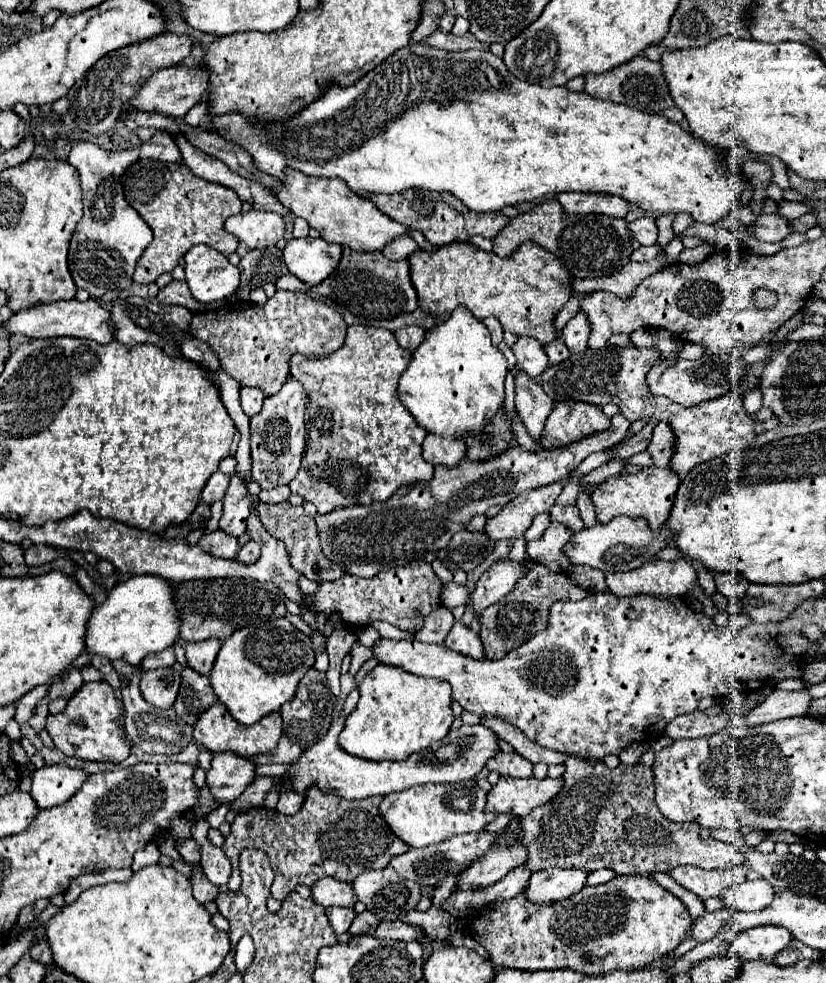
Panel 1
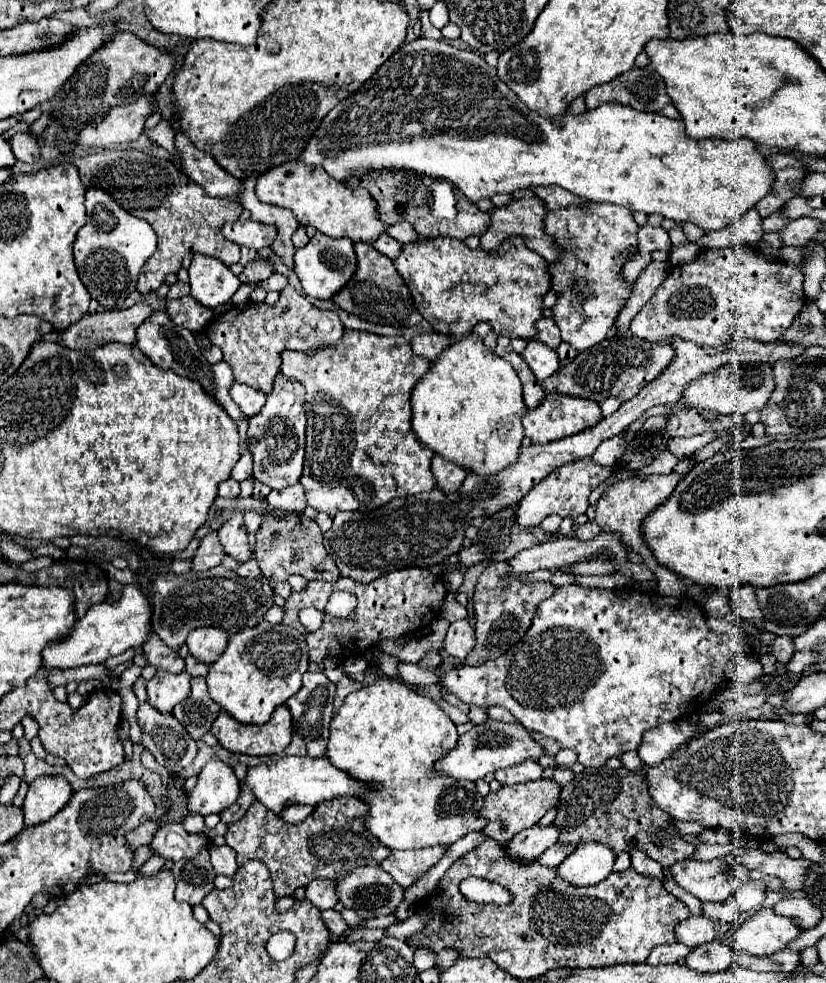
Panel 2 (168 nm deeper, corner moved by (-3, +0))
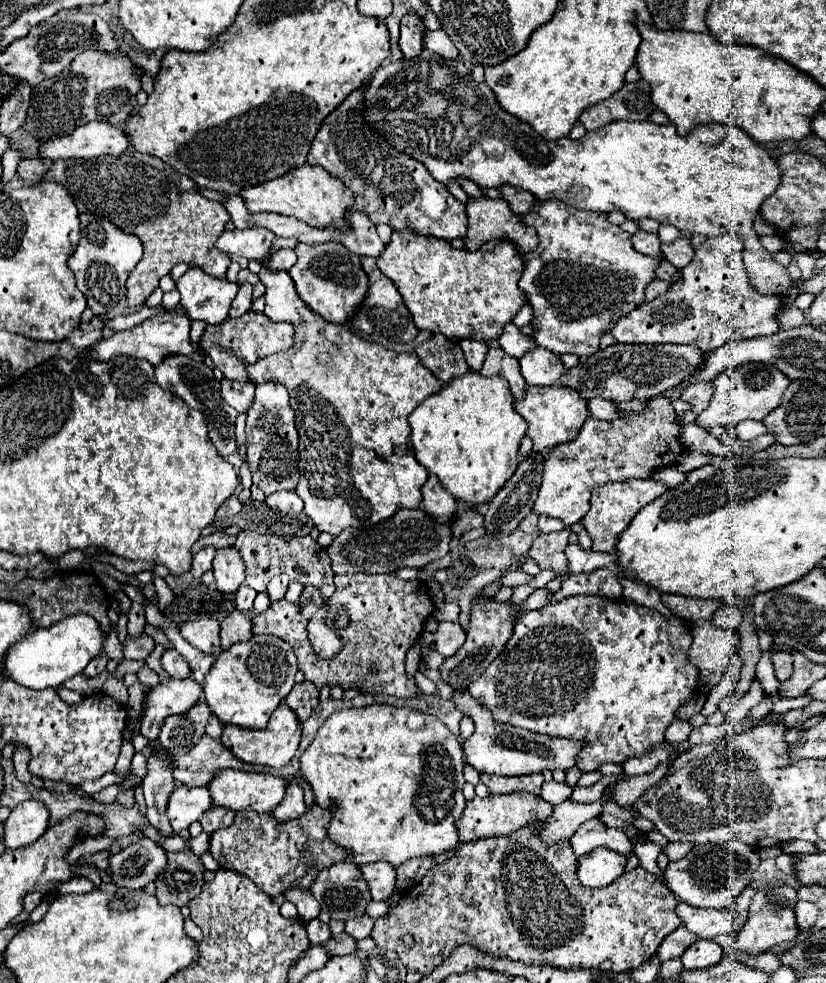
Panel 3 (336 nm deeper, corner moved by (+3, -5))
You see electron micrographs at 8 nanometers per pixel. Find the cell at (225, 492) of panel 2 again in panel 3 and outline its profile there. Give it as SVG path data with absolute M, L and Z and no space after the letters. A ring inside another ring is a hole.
M228 498L220 508L218 508L218 518L232 518L232 516L236 516L238 512L242 510L242 504L240 504L240 500L238 498Z

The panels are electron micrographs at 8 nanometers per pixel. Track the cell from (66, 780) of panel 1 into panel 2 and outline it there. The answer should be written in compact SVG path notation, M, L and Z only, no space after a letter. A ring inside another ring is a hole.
M42 775L28 787L24 799L24 823L38 825L54 817L72 797L72 785L64 775Z

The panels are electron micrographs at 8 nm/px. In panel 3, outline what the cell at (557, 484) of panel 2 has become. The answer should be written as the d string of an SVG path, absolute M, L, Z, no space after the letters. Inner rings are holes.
M656 396L646 402L642 412L626 412L616 420L598 420L588 416L578 436L570 442L550 448L546 454L546 468L534 512L560 518L566 526L582 520L590 508L590 494L594 486L604 482L624 482L630 478L650 478L654 470L676 464L686 450L680 442L682 424L676 420L672 400Z

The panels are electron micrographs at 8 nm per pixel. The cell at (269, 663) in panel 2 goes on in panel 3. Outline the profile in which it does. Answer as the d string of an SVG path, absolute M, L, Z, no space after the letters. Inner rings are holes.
M254 636L248 642L238 642L230 650L222 652L216 662L212 664L210 672L204 678L204 696L210 710L218 716L220 724L240 726L240 728L266 728L272 712L280 706L280 702L288 696L294 686L294 674L298 672L296 656L290 644L278 640L276 636Z

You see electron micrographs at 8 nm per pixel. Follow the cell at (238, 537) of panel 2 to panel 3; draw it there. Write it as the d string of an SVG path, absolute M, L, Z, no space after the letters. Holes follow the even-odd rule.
M220 548L214 558L214 578L216 578L216 590L222 596L236 594L238 588L244 582L244 568L242 560L238 560L238 552L234 548Z

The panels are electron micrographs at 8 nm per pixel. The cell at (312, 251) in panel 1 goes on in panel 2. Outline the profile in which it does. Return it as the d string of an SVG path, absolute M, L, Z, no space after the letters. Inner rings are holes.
M316 233L306 247L296 249L294 253L294 273L298 275L302 289L308 297L330 299L344 285L344 281L352 277L352 271L356 271L356 255L352 241L346 237L332 239L328 235Z

